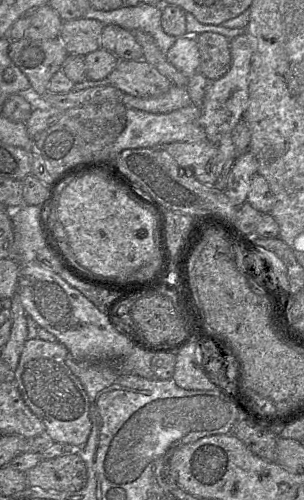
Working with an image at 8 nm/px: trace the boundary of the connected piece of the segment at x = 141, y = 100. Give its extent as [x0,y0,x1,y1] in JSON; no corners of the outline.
[122,85,192,113]

